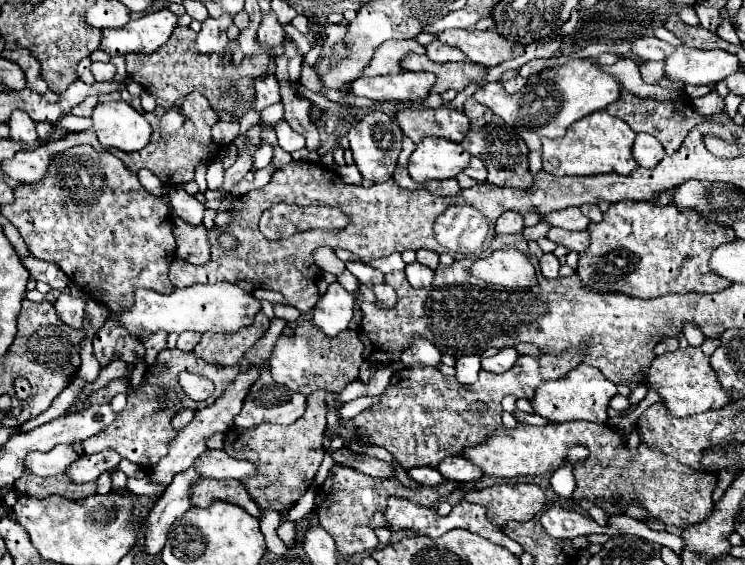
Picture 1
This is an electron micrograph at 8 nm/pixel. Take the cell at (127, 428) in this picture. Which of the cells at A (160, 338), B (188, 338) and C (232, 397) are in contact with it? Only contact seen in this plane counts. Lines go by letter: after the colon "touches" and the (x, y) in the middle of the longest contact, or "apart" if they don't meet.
A: touches (155, 356)
B: touches (183, 350)
C: touches (165, 454)

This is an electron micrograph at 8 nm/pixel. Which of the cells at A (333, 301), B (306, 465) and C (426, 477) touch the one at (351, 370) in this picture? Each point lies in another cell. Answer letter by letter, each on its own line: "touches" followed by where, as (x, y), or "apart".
A: touches (323, 330)
B: touches (318, 389)
C: apart

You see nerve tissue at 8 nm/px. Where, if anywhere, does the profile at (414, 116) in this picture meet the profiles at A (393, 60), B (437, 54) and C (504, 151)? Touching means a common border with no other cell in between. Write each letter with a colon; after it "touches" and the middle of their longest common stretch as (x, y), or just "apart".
A: apart
B: apart
C: touches (469, 124)

